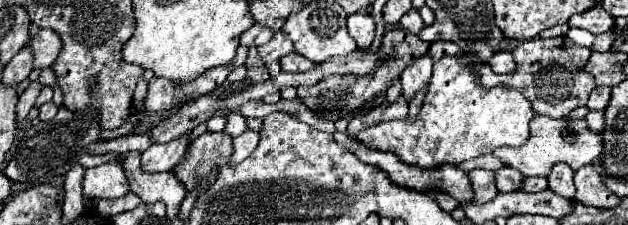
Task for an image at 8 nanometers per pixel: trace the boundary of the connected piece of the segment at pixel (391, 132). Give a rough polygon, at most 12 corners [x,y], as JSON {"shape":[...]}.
{"shape":[[469,63],[433,65],[415,121],[361,131],[421,169],[521,147],[529,99],[485,91]]}

